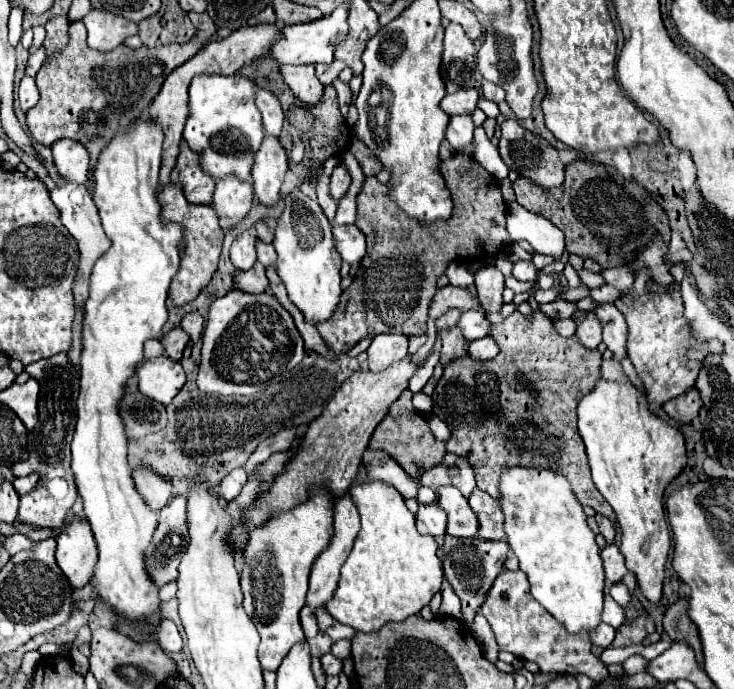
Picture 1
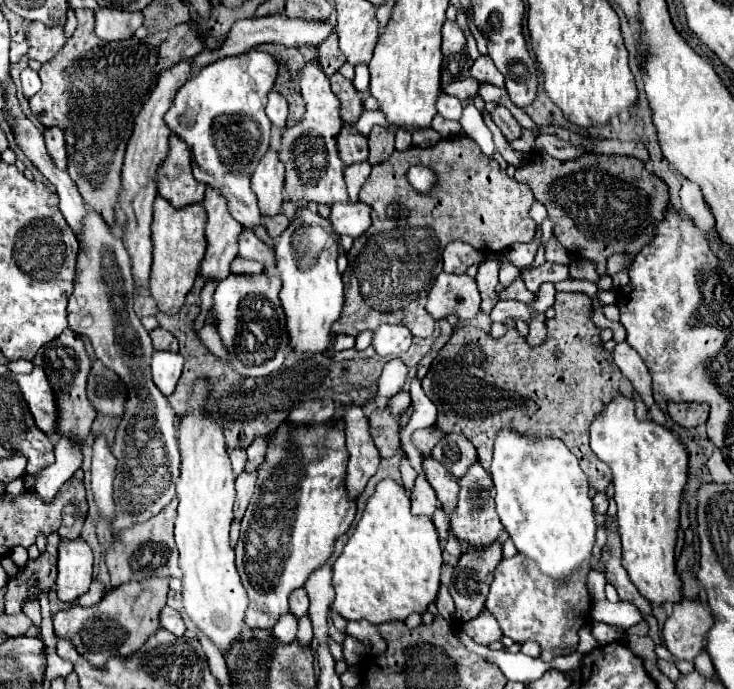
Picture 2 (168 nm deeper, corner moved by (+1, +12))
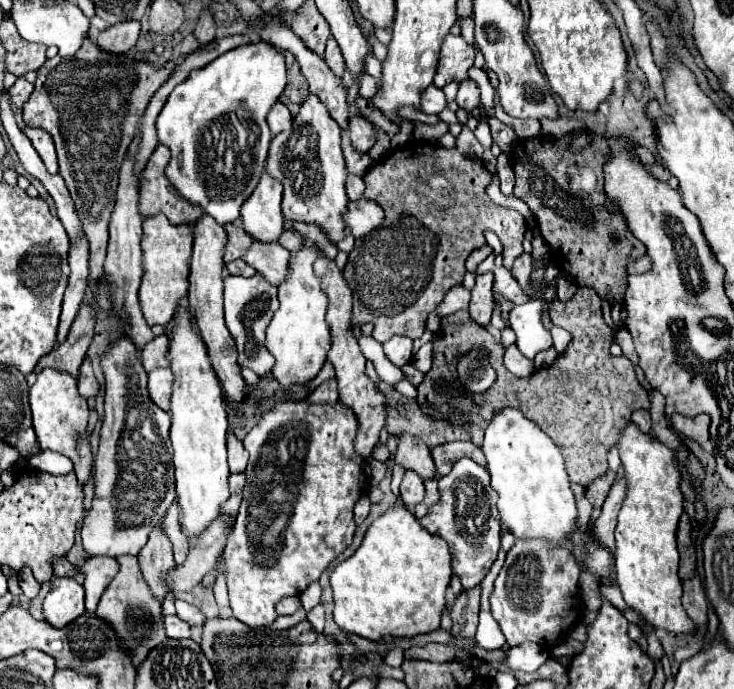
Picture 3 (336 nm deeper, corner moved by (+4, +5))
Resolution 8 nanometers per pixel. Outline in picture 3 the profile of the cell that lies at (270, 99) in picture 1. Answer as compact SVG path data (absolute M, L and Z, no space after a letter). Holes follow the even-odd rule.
M278 101L270 109L270 113L268 113L268 125L270 125L272 135L278 135L278 133L282 133L282 131L292 127L292 115L290 115L290 111L288 111L288 107L284 103Z

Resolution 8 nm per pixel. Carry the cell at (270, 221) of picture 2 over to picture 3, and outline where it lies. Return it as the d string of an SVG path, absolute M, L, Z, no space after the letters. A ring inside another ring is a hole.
M288 229L288 231L284 231L282 235L280 235L280 239L278 239L278 243L282 245L282 247L286 247L288 251L300 251L302 247L304 247L304 237L298 233L298 231L294 231L294 229Z

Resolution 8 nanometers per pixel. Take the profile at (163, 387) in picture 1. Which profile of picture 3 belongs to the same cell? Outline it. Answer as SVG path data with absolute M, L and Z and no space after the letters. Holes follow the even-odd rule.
M168 367L154 369L148 375L148 395L162 409L170 411L170 395L172 395L172 373Z

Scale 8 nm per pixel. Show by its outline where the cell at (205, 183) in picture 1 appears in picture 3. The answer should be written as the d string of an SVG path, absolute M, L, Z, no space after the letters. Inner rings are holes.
M158 145L150 155L144 171L142 183L138 183L138 203L142 217L154 217L164 213L174 225L194 225L204 213L198 205L192 205L172 187L168 177L164 175L164 167L168 165L170 151L164 145Z

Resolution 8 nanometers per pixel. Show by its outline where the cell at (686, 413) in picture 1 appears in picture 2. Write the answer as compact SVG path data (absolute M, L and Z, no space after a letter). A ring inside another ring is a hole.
M667 402L667 414L685 428L695 428L705 424L709 416L709 404L689 404L689 402Z

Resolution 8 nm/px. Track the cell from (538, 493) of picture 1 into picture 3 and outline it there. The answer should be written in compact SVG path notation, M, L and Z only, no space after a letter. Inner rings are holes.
M510 407L498 411L484 433L482 451L488 459L492 489L500 495L498 511L502 525L512 531L516 539L540 537L556 545L568 543L568 533L574 529L578 511L562 453L554 441L534 421Z

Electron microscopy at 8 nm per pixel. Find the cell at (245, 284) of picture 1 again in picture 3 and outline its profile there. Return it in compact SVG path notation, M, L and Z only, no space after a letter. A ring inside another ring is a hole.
M236 259L236 261L228 263L226 269L228 269L230 275L242 275L242 277L252 277L252 275L256 273L254 267L250 267L250 265L248 265L246 261L242 261L242 259Z

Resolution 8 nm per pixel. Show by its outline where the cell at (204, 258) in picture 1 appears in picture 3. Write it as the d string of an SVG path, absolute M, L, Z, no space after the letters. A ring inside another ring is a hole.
M166 215L148 217L142 223L142 285L138 291L140 307L144 313L146 323L152 325L166 325L170 323L178 301L188 291L188 271L190 271L190 257L192 257L192 227L190 225L172 225Z

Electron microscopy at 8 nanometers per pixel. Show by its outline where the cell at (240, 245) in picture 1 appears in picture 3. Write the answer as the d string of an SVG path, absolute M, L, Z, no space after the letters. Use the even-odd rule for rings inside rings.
M252 243L244 255L244 261L262 273L272 285L280 285L286 281L290 271L290 257L292 253L280 243Z

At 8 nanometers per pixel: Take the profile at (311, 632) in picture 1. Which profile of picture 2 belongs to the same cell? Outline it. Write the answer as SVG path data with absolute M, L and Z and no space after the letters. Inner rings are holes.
M303 588L295 590L295 592L291 594L291 598L289 598L289 604L291 604L291 614L293 614L293 616L297 616L297 618L305 616L305 614L307 614L307 608L309 608L309 598L307 598L305 590L303 590Z

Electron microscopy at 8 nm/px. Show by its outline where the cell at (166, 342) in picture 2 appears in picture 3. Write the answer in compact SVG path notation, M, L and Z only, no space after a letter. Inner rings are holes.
M160 335L160 337L156 337L154 341L150 341L142 349L142 365L144 365L146 373L150 373L156 367L168 365L168 361L166 361L166 347L168 347L168 337Z

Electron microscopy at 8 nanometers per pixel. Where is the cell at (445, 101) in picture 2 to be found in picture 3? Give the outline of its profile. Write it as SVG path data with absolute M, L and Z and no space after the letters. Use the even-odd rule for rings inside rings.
M430 85L426 87L426 91L422 93L422 103L420 103L420 111L426 115L438 115L440 111L446 109L446 97L442 93L442 89Z

